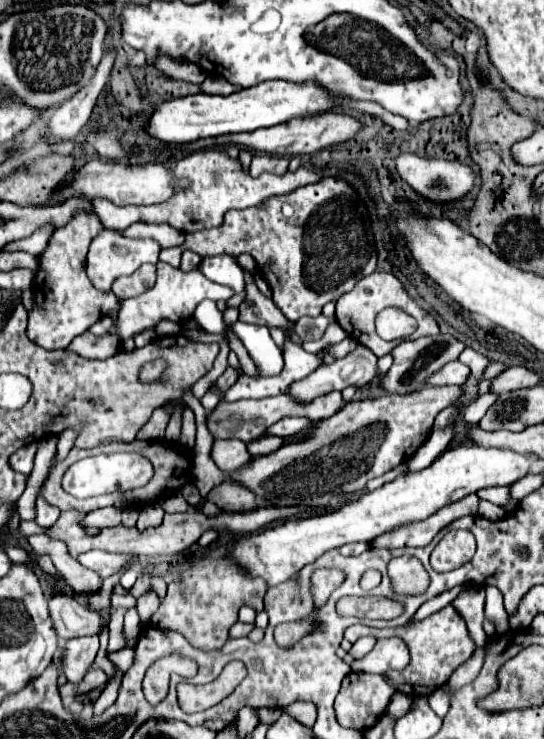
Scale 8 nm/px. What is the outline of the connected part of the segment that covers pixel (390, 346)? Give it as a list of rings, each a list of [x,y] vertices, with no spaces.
[[[374,272],[372,276],[366,276],[364,280],[360,280],[354,290],[342,294],[338,298],[338,304],[336,304],[336,318],[338,318],[338,324],[348,332],[348,336],[352,336],[358,344],[364,344],[366,348],[370,348],[376,356],[384,356],[388,354],[390,350],[394,350],[396,342],[390,340],[390,342],[384,342],[378,334],[376,334],[376,328],[374,328],[374,320],[376,320],[376,314],[380,310],[384,310],[386,306],[400,306],[404,312],[408,312],[410,316],[416,318],[418,322],[418,328],[416,332],[410,336],[410,338],[420,338],[420,336],[430,336],[430,334],[438,334],[438,324],[434,320],[434,316],[430,312],[426,312],[424,308],[418,306],[418,302],[408,294],[408,290],[404,288],[404,284],[394,276],[394,274],[388,274],[388,272]]]

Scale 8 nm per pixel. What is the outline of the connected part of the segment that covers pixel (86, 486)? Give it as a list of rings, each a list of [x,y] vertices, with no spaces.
[[[122,452],[122,454],[100,454],[100,456],[92,456],[92,458],[84,458],[76,464],[72,464],[68,468],[68,472],[64,474],[62,486],[68,494],[76,496],[76,498],[92,498],[92,496],[100,496],[100,494],[108,494],[108,492],[126,492],[138,486],[144,486],[150,478],[152,478],[154,470],[152,464],[138,454],[130,454],[130,452]]]

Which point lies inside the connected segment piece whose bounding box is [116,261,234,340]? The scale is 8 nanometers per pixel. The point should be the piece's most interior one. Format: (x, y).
(176, 293)

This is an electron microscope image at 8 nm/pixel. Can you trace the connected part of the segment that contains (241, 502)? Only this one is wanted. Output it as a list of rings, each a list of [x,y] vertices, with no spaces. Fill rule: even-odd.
[[[222,482],[218,484],[212,492],[210,492],[210,500],[222,508],[222,510],[230,510],[230,512],[238,512],[238,510],[252,510],[256,506],[256,496],[240,486],[240,484],[232,484],[232,482]]]

